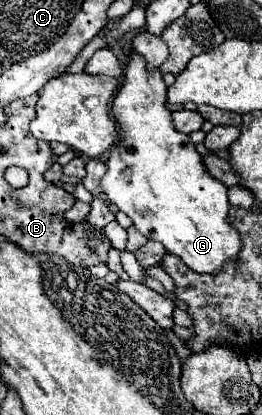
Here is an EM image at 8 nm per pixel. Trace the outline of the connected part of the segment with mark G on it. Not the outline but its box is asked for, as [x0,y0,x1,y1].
[102,53,242,275]

